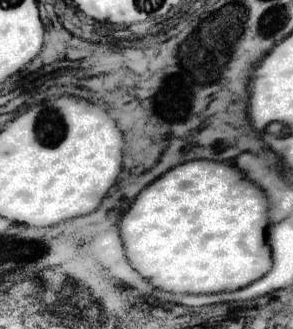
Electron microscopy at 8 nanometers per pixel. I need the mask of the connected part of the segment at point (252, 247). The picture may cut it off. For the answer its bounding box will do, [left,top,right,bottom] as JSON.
[119,161,271,295]

